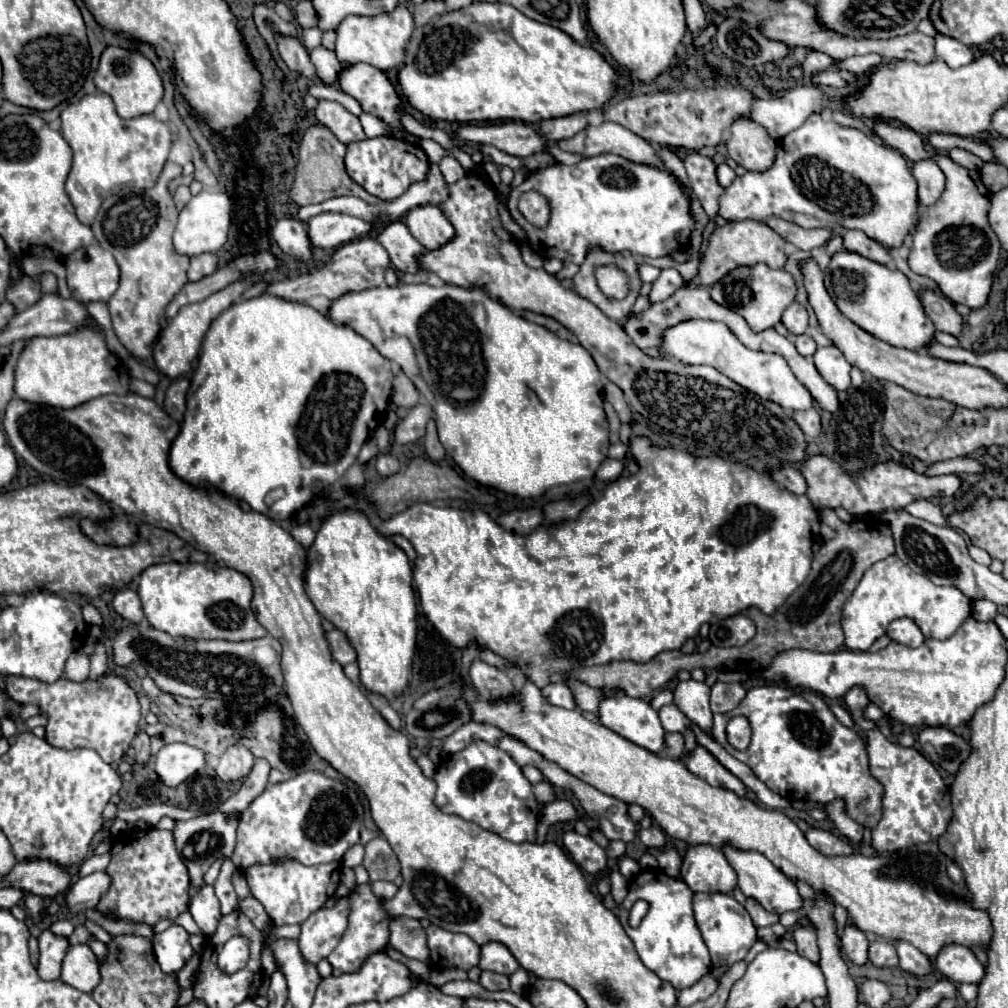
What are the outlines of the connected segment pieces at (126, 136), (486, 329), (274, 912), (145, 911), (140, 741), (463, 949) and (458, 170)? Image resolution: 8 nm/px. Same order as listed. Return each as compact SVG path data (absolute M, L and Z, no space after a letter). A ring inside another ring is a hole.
M104 92L88 94L62 110L62 136L74 150L72 170L66 180L66 192L70 200L76 200L74 188L86 194L110 192L116 186L132 184L140 190L152 188L168 160L172 146L172 130L166 122L154 118L154 114L136 116L124 120L116 114L112 98Z
M428 284L380 286L380 288L370 288L370 290L340 296L330 306L328 316L336 324L346 324L352 330L356 330L360 336L370 340L374 344L374 348L378 348L378 350L380 350L380 342L386 342L388 338L396 336L396 332L402 332L402 336L406 340L410 340L410 344L414 348L414 356L418 356L418 368L422 372L422 378L426 380L426 384L430 384L434 398L438 398L432 408L436 414L440 442L446 448L446 452L454 458L454 462L462 468L462 472L480 484L514 494L514 496L520 496L520 498L534 498L534 496L544 494L544 490L548 490L552 486L572 484L580 478L590 478L598 470L602 460L608 456L610 442L608 442L608 422L606 422L606 414L602 408L602 382L600 382L600 370L594 364L592 356L580 344L572 344L568 340L562 340L562 338L554 336L554 332L550 332L548 328L534 324L534 322L528 322L526 318L514 314L514 310L506 308L506 304L502 304L500 300L494 300L484 288L478 288L478 286L462 288L462 286L452 286L452 284L444 284L442 288L432 288ZM534 386L554 386L554 400L550 404L546 404L549 402L544 400L546 389L538 389L538 398L538 394L534 392Z
M280 860L270 864L254 864L244 870L244 876L248 880L248 888L256 900L262 902L268 916L276 926L282 924L302 924L312 912L324 906L328 898L334 896L338 882L340 882L340 864L328 862L328 864L316 864L316 866L304 866L298 864L298 860Z
M132 828L112 842L110 852L112 860L106 872L112 876L112 886L96 906L100 912L122 920L146 922L154 926L162 918L174 920L184 910L188 910L190 878L184 862L174 848L172 832L158 828Z
M140 730L134 738L134 750L136 750L136 762L138 764L148 764L150 760L150 736L146 730Z
M430 926L428 934L428 948L430 948L430 966L436 968L462 968L470 970L478 966L480 960L480 946L470 940L466 934L454 934L442 930L438 926Z
M444 156L438 162L438 166L440 166L440 172L446 178L446 182L456 182L466 174L466 170L460 166L460 162L454 156Z

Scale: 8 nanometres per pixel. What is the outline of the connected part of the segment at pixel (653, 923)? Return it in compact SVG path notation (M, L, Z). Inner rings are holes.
M642 870L628 888L628 896L618 908L618 918L636 946L636 952L646 968L656 972L662 980L670 982L676 990L692 986L704 974L710 972L710 952L698 932L694 910L692 910L694 892L686 888L686 882L680 878L670 878L662 870ZM636 900L646 900L650 904L648 914L644 916L638 928L628 926L628 912Z

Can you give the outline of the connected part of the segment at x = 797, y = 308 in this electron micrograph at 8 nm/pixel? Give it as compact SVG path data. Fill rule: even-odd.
M794 302L782 316L782 324L792 332L792 334L804 334L808 330L808 312L802 308L802 304Z

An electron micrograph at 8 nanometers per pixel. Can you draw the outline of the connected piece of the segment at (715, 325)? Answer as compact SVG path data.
M684 320L682 324L674 324L674 328L666 328L662 332L662 350L668 356L674 356L676 360L684 364L706 364L740 384L742 388L762 396L764 400L772 400L780 404L784 410L806 410L812 408L812 396L806 390L806 386L790 372L790 366L786 360L778 354L766 354L766 352L754 352L746 348L730 328L722 322L714 320Z

